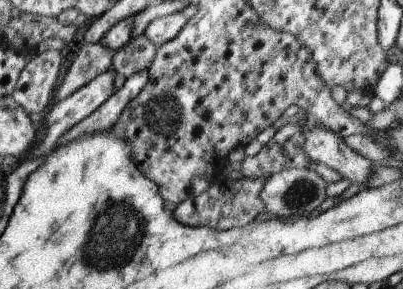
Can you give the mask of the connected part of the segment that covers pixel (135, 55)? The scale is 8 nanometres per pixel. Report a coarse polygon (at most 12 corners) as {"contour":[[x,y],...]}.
{"contour":[[140,33],[113,52],[111,68],[127,78],[147,70],[155,45]]}

